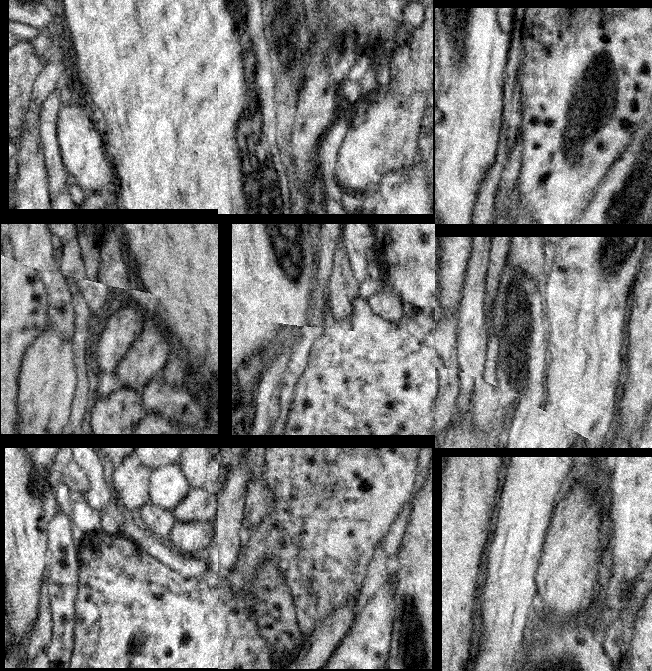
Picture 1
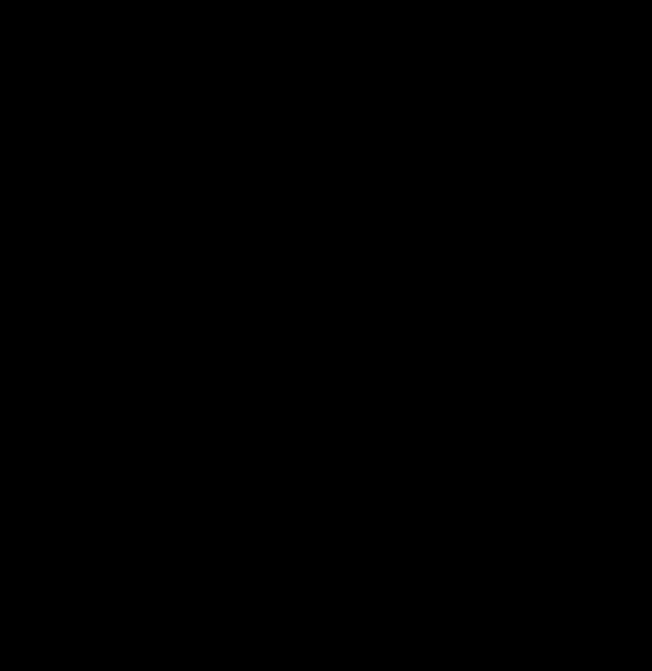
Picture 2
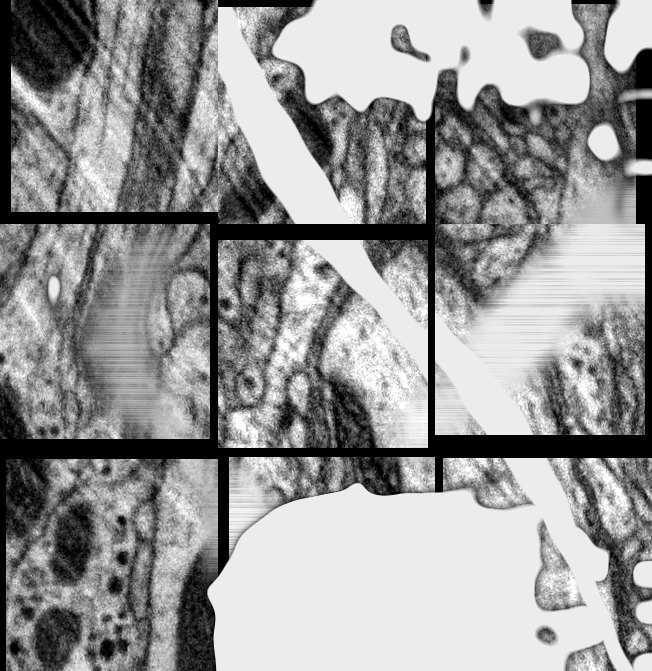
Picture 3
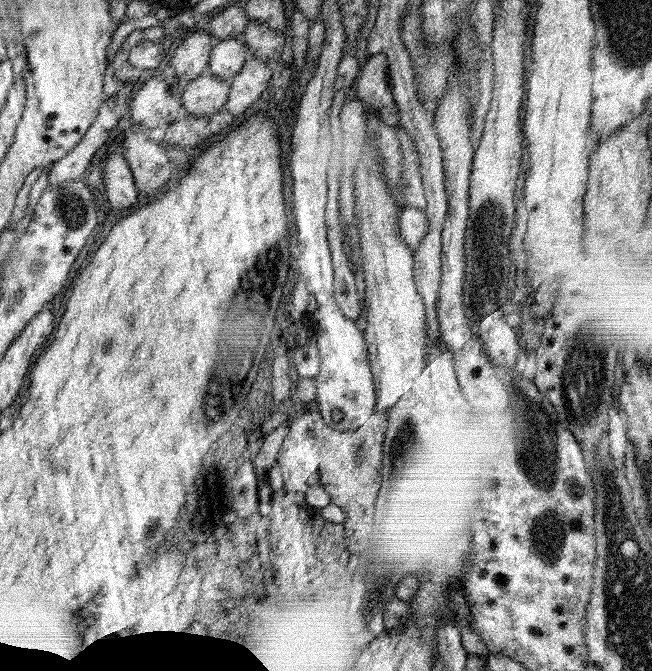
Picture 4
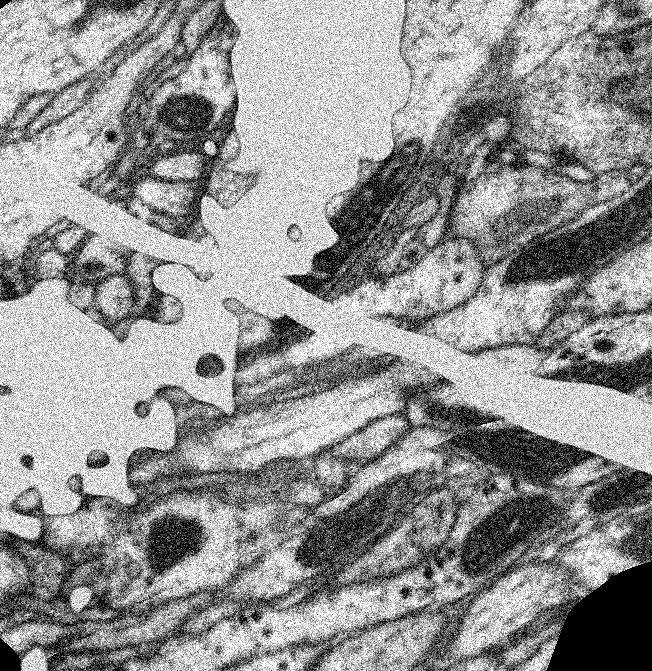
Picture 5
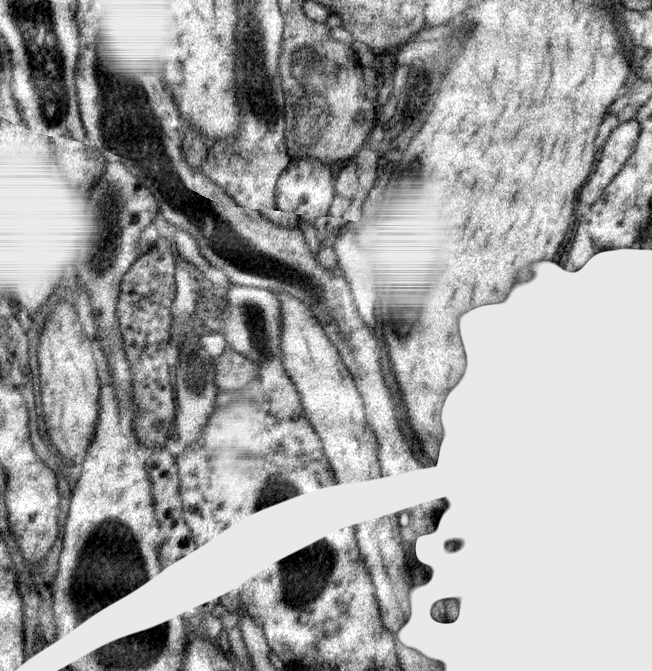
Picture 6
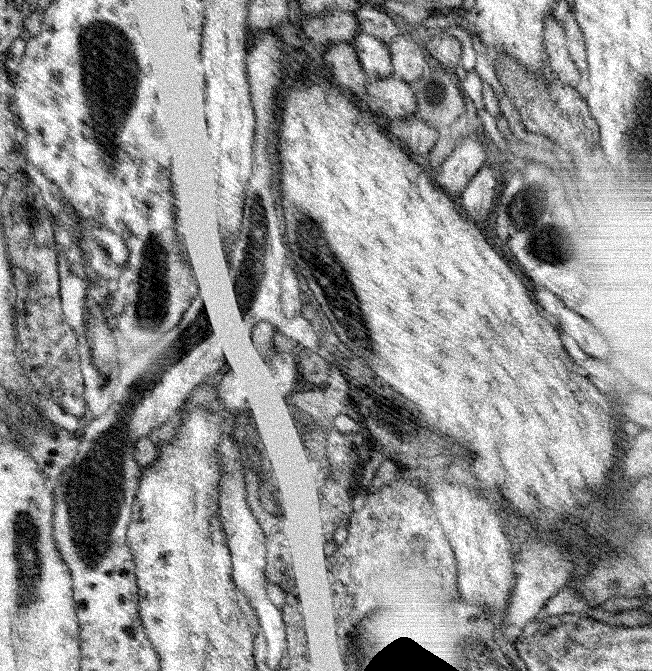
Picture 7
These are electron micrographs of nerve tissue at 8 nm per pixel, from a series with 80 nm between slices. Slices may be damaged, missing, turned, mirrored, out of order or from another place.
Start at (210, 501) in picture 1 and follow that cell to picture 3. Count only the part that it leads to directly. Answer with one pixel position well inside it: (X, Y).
(421, 150)

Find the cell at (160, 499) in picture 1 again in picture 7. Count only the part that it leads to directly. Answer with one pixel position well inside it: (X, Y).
(373, 52)

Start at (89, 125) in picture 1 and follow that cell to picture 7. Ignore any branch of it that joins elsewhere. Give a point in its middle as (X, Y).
(584, 331)

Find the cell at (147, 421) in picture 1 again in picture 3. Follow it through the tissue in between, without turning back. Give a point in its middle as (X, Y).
(460, 206)

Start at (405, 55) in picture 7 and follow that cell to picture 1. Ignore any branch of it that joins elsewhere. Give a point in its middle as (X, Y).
(129, 482)

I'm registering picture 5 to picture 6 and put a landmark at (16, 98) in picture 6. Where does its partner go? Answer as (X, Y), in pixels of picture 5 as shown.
(633, 524)

